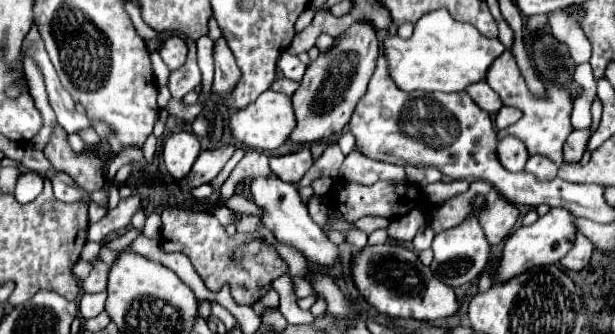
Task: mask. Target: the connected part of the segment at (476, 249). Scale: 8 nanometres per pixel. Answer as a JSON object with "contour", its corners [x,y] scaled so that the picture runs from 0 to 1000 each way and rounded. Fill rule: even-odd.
{"contour":[[[763,656],[763,662],[756,662],[756,674],[746,674],[746,686],[733,686],[733,692],[720,692],[720,698],[707,704],[704,757],[707,757],[707,775],[701,787],[704,823],[711,835],[717,835],[724,853],[743,865],[756,847],[766,847],[772,829],[779,829],[785,817],[785,805],[795,781],[795,728],[792,728],[789,704],[782,698],[776,656]]]}

